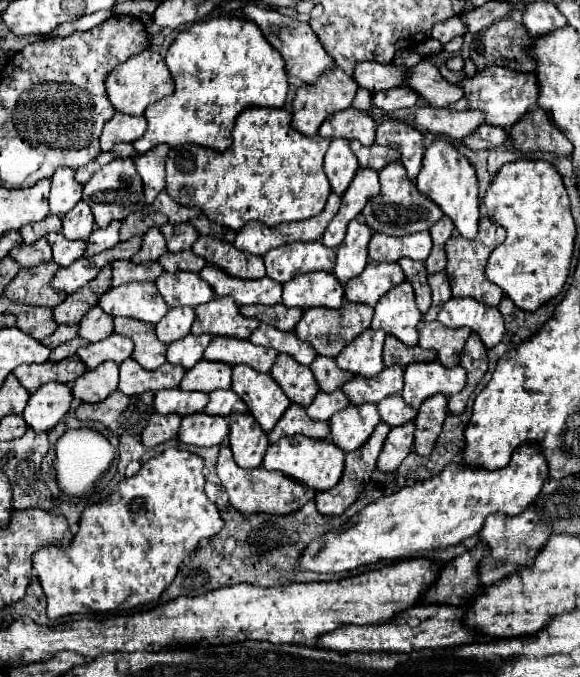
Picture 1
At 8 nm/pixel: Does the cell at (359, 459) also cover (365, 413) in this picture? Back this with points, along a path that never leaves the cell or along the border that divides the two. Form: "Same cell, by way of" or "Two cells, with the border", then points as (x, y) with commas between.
Two cells, with the border (345, 453), (361, 448), (381, 421)

